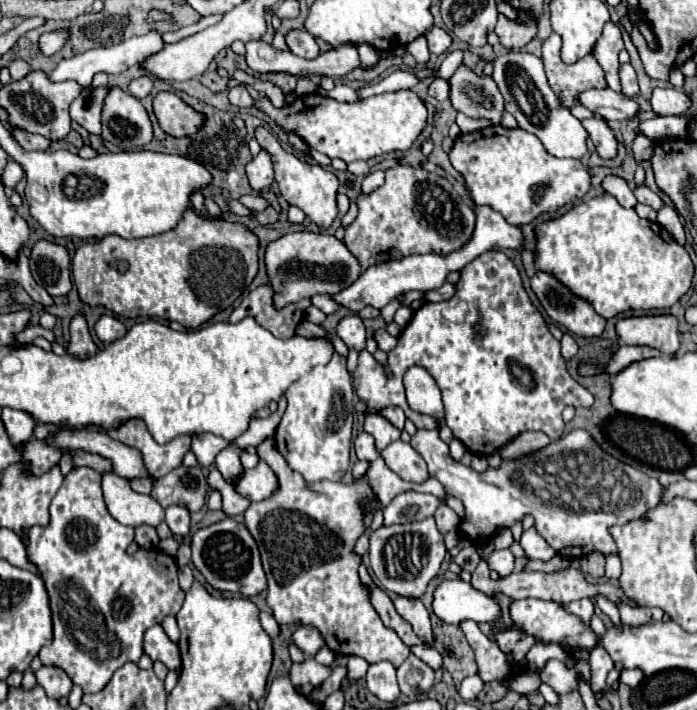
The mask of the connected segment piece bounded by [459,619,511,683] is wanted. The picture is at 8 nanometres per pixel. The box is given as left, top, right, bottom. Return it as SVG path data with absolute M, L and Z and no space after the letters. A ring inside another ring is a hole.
M465 619L463 623L459 623L459 627L461 627L461 631L465 633L467 641L471 643L471 647L475 651L475 661L477 661L477 667L479 667L479 677L485 683L507 679L509 673L511 673L511 667L509 667L509 661L503 655L503 651L487 635L483 635L479 631L475 621Z

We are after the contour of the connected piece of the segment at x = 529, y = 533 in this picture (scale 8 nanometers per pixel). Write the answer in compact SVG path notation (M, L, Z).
M535 527L523 531L521 535L521 547L525 549L525 555L529 559L541 559L541 561L549 561L551 557L555 557L555 551L547 545L547 541L535 531Z

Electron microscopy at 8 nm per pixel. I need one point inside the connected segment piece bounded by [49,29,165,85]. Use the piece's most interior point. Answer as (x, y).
(118, 58)

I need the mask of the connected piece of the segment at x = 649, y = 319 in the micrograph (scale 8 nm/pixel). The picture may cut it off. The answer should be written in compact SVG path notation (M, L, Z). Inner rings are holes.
M673 315L623 317L617 321L615 331L625 345L655 347L663 355L673 355L679 349L677 319Z

